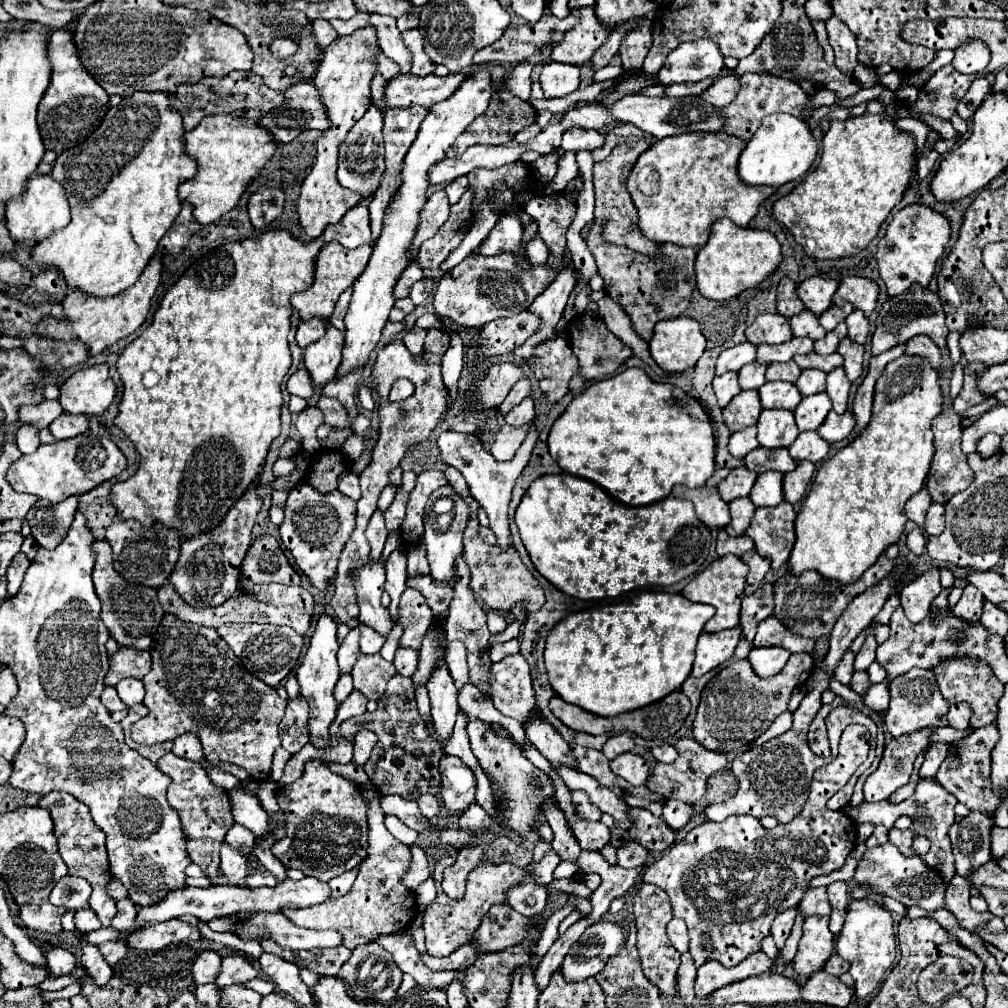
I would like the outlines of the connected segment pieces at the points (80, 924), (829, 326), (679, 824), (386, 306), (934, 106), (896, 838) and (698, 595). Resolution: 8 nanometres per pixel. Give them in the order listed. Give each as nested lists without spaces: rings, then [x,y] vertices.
[[[85,908],[85,910],[75,912],[75,926],[77,926],[77,930],[81,930],[79,934],[87,934],[87,932],[99,930],[101,922],[97,920],[97,914],[93,914],[91,908]]]
[[[845,304],[845,306],[841,306],[841,308],[831,306],[827,312],[823,312],[823,314],[819,316],[819,324],[829,332],[829,330],[833,330],[839,322],[843,322],[851,312],[853,312],[853,306],[851,306],[851,304]]]
[[[667,800],[663,806],[663,820],[673,828],[681,830],[693,816],[693,804],[681,800]]]
[[[479,66],[479,70],[471,78],[467,78],[449,100],[429,108],[429,114],[423,120],[419,134],[405,156],[403,174],[401,174],[403,184],[397,190],[393,202],[389,204],[389,208],[385,212],[385,226],[383,226],[379,240],[373,246],[371,260],[369,260],[365,272],[355,280],[355,292],[353,292],[353,298],[349,304],[349,312],[345,316],[345,348],[343,348],[341,366],[337,370],[337,378],[347,376],[347,374],[363,368],[369,362],[369,356],[381,338],[381,330],[389,320],[389,312],[395,304],[393,286],[397,284],[397,276],[409,264],[405,260],[405,252],[409,248],[409,242],[413,240],[413,232],[419,224],[419,210],[423,208],[425,198],[427,198],[425,196],[427,188],[429,188],[427,170],[433,164],[437,164],[437,160],[445,158],[445,152],[449,150],[449,146],[471,124],[471,120],[481,116],[487,110],[489,100],[491,100],[489,66]]]
[[[951,64],[939,68],[919,90],[919,100],[907,106],[913,114],[935,114],[949,120],[957,102],[965,96],[979,74],[961,74]]]
[[[891,828],[889,830],[889,842],[893,842],[905,856],[915,856],[915,852],[911,850],[911,842],[913,842],[913,834],[911,832]]]
[[[727,554],[717,558],[709,568],[705,568],[701,574],[697,574],[685,588],[683,596],[689,598],[691,602],[701,602],[701,604],[711,604],[717,608],[715,616],[705,624],[707,632],[717,632],[717,630],[727,630],[735,628],[739,624],[739,608],[743,600],[743,590],[745,590],[745,576],[749,568],[747,564],[741,562],[739,556]]]

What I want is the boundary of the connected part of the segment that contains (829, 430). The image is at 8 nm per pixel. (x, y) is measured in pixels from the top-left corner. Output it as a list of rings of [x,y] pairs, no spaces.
[[[829,412],[829,416],[825,418],[825,424],[821,424],[821,428],[817,430],[817,434],[827,440],[829,444],[835,444],[835,442],[841,442],[845,440],[851,430],[855,426],[855,418],[851,412],[845,412],[845,414],[837,414],[837,412]]]

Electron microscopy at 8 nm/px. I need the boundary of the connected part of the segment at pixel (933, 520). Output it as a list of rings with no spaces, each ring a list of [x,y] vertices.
[[[931,504],[929,512],[927,512],[927,518],[925,518],[925,524],[923,524],[923,532],[927,536],[937,536],[941,534],[945,528],[945,508],[939,504]]]

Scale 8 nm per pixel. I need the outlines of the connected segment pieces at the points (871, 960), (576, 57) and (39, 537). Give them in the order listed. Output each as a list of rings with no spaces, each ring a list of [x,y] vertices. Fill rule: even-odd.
[[[871,898],[851,900],[847,920],[843,924],[841,936],[837,938],[835,950],[843,960],[849,960],[849,964],[851,964],[849,974],[855,978],[855,996],[865,998],[867,994],[871,994],[879,986],[885,972],[891,968],[891,964],[895,960],[897,940],[895,940],[891,912],[885,910],[881,904],[877,904]]]
[[[579,8],[579,14],[581,18],[577,26],[565,32],[561,44],[553,48],[551,60],[569,62],[577,66],[585,64],[593,56],[593,52],[603,44],[605,36],[609,36],[609,32],[605,32],[605,28],[597,24],[597,18],[593,16],[593,8]]]
[[[77,496],[63,500],[61,504],[49,504],[39,500],[35,508],[27,512],[31,534],[41,548],[57,548],[69,532],[73,516],[77,512]]]

